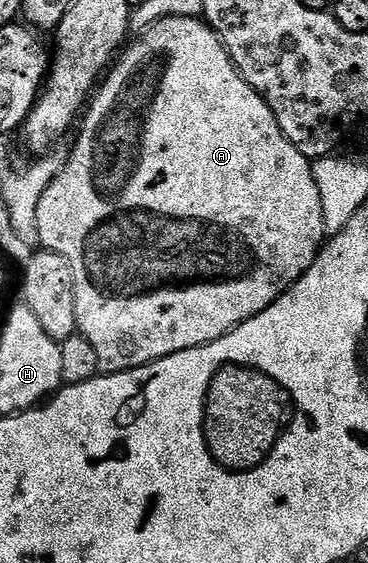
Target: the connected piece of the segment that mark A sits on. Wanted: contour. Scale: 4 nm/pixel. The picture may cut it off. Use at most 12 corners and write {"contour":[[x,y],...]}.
{"contour":[[193,16],[126,45],[37,202],[100,373],[205,346],[325,244]]}

